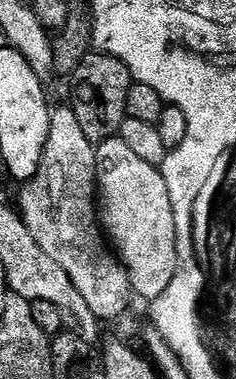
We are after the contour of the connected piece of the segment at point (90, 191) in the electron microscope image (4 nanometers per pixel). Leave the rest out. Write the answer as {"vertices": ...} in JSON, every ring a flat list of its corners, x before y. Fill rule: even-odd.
{"vertices":[[55,107,50,113,50,129,48,142,44,146,44,154,40,162,40,170,30,180,21,185,22,193,16,196,16,207,22,214,22,221,32,230,32,238,36,238,40,250,48,254,62,267,64,274,72,278,72,286,80,290,84,302,88,302,88,310,96,314,99,321,114,320,122,316,130,308,132,289,126,267,112,251,100,223,100,213,96,205,96,154,95,145,80,127,73,107]]}

